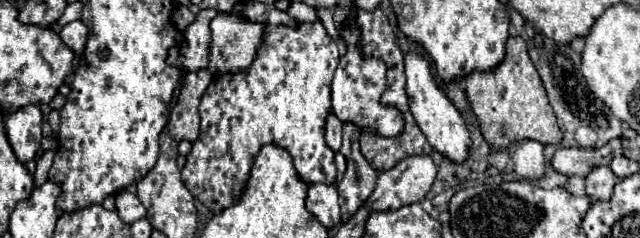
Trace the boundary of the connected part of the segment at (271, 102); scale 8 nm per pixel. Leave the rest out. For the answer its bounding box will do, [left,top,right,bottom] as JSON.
[182,19,338,213]

